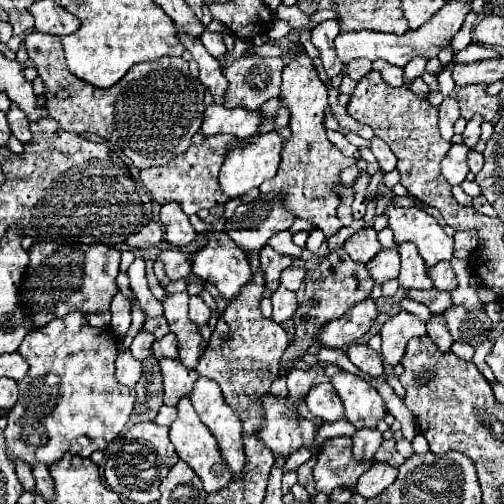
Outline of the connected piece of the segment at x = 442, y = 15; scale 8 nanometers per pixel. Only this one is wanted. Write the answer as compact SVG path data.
M448 2L424 26L420 26L418 30L408 30L402 36L398 36L398 34L382 34L382 32L368 32L368 30L362 30L362 32L340 32L336 36L336 54L340 56L340 60L344 64L348 64L352 58L368 58L368 60L382 58L382 60L386 60L386 62L390 62L394 66L400 66L400 68L404 68L416 56L436 58L442 48L450 46L454 34L462 28L464 18L470 12L472 12L472 4Z

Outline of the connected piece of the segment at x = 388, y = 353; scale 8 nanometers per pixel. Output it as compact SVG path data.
M396 314L380 330L382 358L388 364L396 366L404 358L408 340L412 336L424 336L424 334L426 334L426 324L418 316L414 316L414 314Z

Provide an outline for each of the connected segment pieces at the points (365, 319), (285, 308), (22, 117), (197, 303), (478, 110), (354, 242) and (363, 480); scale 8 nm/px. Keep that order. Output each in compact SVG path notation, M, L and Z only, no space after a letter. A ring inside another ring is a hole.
M366 298L364 302L348 310L344 318L338 318L336 322L324 326L324 330L320 330L320 344L326 348L350 346L372 328L376 318L378 318L378 306L372 298Z
M280 286L280 288L272 294L272 304L274 304L274 318L272 318L272 320L278 322L278 324L288 322L288 320L294 316L296 308L298 308L296 294L290 292L290 290L286 290L284 286Z
M12 104L10 106L10 110L8 110L8 122L10 122L10 130L12 130L12 134L20 140L20 142L32 142L32 134L30 134L30 128L28 128L28 118L26 118L26 114L16 106L16 104Z
M200 296L190 298L190 318L198 326L204 326L208 322L208 318L210 318L210 308L204 304L204 300Z
M464 86L456 90L456 100L460 102L462 118L468 122L474 114L480 114L484 120L492 120L498 114L498 96L488 96L486 86Z
M362 228L362 230L358 230L354 236L350 236L346 240L344 250L348 252L348 256L354 262L366 264L382 250L382 246L378 242L378 236L376 236L374 228Z
M376 462L368 472L364 472L358 478L358 494L362 494L364 498L374 498L376 494L382 494L384 488L388 488L398 476L398 470L392 468L390 464L380 464Z

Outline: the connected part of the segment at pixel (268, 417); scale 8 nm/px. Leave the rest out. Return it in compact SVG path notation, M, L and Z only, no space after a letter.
M268 394L262 398L262 406L264 426L260 430L260 440L266 442L276 458L290 456L302 446L310 446L314 456L320 452L320 448L314 448L314 436L318 432L318 426L302 416L296 416L288 408L286 398L276 398Z

